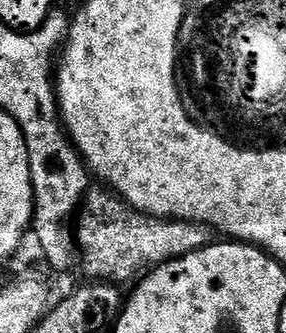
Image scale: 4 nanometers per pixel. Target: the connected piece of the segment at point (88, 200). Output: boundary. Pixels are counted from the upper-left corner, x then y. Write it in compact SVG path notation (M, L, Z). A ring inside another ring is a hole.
M90 188L80 206L80 216L75 221L75 242L83 269L93 276L90 278L94 282L136 282L166 261L191 255L210 244L211 233L206 226L194 225L192 221L150 217L148 213L140 213L128 202L121 200L116 192L101 189Z

